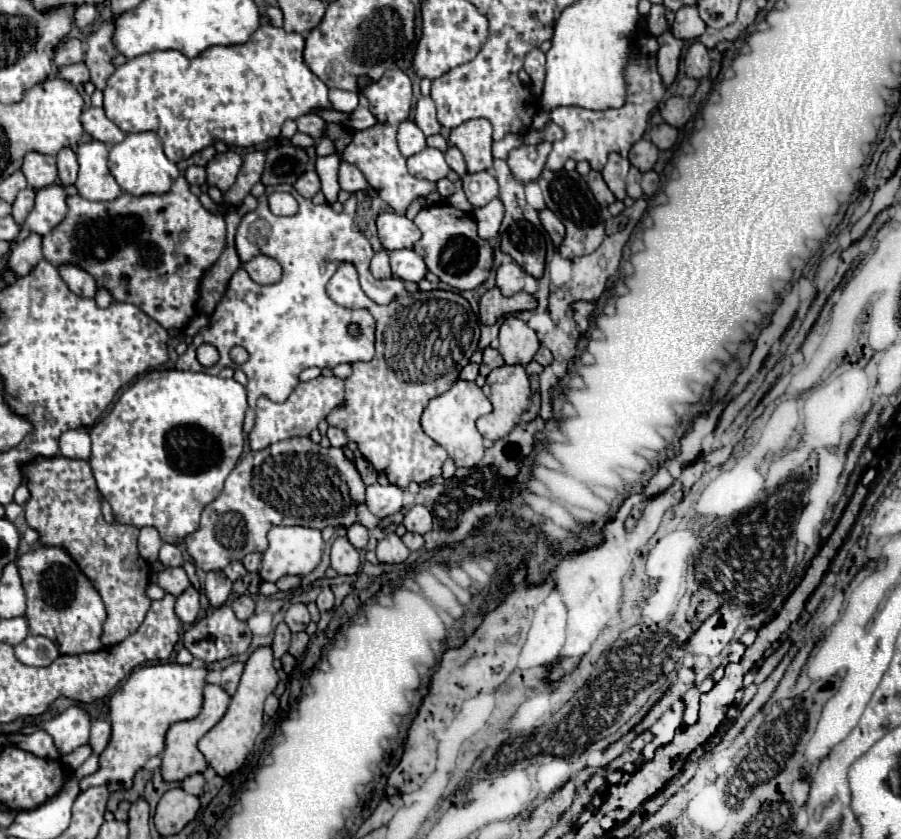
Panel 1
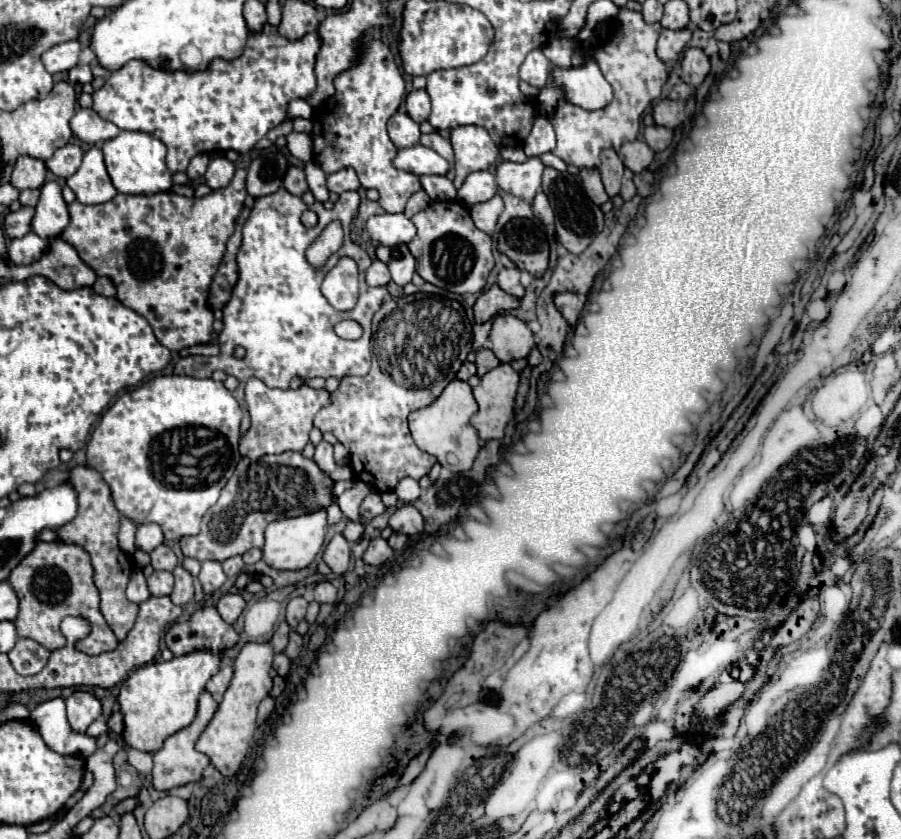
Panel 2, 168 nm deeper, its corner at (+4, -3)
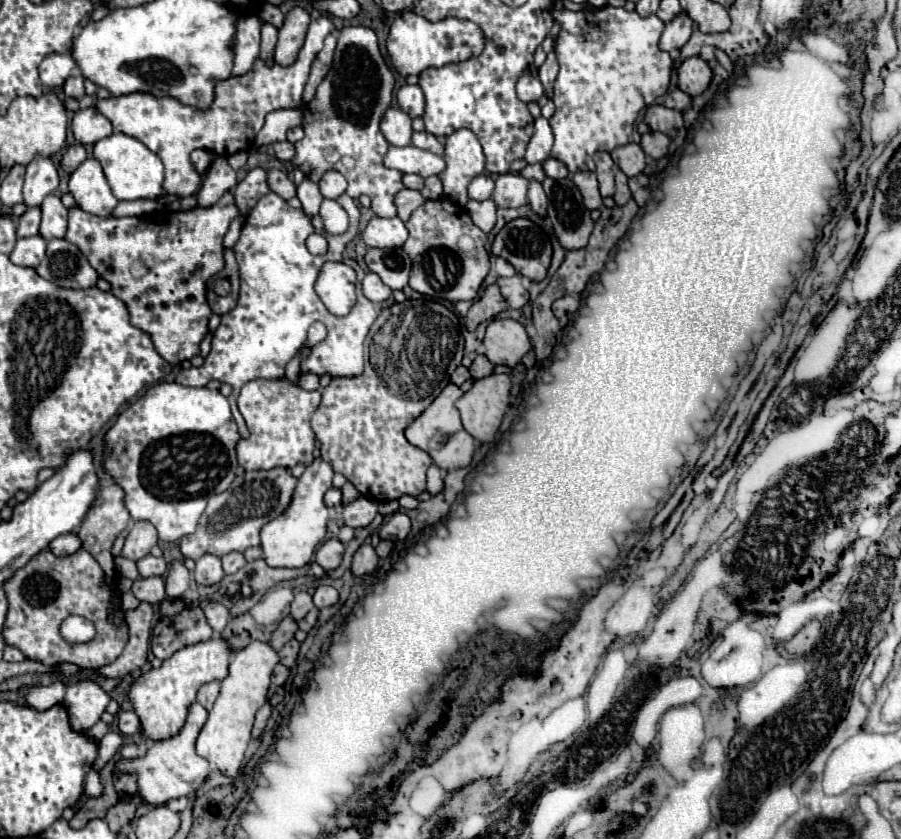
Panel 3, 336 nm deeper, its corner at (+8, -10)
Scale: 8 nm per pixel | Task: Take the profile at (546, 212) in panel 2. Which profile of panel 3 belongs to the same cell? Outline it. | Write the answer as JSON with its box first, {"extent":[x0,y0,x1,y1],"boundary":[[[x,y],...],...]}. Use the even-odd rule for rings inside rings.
{"extent":[528,180,548,216],"boundary":[[[530,180],[530,186],[528,186],[528,204],[530,204],[530,208],[532,208],[538,216],[544,216],[544,214],[546,214],[548,198],[546,198],[546,194],[544,194],[542,182]]]}

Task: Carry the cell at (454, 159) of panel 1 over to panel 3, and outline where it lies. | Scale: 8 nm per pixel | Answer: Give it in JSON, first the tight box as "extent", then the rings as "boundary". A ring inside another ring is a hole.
{"extent":[412,132,444,154],"boundary":[[[414,132],[412,144],[418,146],[418,148],[436,152],[436,154],[442,154],[442,152],[444,152],[444,146],[440,144],[440,140],[438,140],[434,134],[430,134],[430,132]]]}

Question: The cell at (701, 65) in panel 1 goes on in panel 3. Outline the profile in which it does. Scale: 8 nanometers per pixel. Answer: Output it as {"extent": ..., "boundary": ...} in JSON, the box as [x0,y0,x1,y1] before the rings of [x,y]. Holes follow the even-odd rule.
{"extent":[678,56,712,96],"boundary":[[[700,56],[686,58],[678,68],[678,88],[688,96],[702,94],[708,88],[710,80],[712,80],[712,70]]]}

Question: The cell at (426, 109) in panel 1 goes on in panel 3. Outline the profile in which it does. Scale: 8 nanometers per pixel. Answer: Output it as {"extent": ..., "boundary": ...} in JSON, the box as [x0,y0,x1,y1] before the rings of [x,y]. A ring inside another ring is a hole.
{"extent":[396,86,424,118],"boundary":[[[402,86],[396,94],[396,100],[400,104],[400,108],[410,116],[410,118],[416,118],[416,116],[422,116],[424,114],[424,94],[420,90],[420,86]]]}

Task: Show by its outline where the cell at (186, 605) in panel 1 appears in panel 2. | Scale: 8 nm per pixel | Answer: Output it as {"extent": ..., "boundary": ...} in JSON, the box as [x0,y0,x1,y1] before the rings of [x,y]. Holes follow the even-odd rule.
{"extent":[170,565,194,607],"boundary":[[[178,565],[178,567],[174,569],[174,579],[176,579],[176,583],[174,583],[174,591],[172,591],[170,599],[172,599],[174,605],[184,607],[186,603],[190,603],[190,601],[194,599],[192,577],[190,577],[190,573],[188,573],[186,569],[182,569],[182,567]]]}

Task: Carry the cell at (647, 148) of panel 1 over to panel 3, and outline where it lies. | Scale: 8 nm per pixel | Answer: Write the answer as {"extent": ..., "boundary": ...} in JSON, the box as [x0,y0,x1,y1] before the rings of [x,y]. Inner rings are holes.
{"extent":[612,142,646,176],"boundary":[[[634,142],[614,148],[612,150],[612,160],[618,164],[618,168],[626,176],[636,176],[646,166],[646,154],[644,154],[644,150],[638,144],[634,144]]]}

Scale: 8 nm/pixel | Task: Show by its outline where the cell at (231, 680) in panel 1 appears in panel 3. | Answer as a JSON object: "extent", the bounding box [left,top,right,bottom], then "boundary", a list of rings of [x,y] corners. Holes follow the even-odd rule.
{"extent":[196,682,220,710],"boundary":[[[208,682],[208,684],[204,684],[200,690],[198,690],[198,698],[196,698],[196,702],[200,702],[206,710],[210,710],[212,708],[212,704],[214,704],[214,700],[216,700],[216,696],[218,696],[218,692],[220,692],[220,682]]]}

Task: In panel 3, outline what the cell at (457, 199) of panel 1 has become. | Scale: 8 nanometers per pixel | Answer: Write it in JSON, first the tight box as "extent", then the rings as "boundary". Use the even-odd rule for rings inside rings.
{"extent":[438,130,484,206],"boundary":[[[456,130],[444,144],[446,170],[438,174],[444,196],[460,206],[468,202],[466,188],[472,178],[484,172],[484,152],[472,130]]]}

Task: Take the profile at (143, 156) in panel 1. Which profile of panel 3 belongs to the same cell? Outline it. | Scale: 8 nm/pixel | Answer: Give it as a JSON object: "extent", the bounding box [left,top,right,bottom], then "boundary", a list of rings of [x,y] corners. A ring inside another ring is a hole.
{"extent":[94,132,164,200],"boundary":[[[114,132],[112,136],[98,140],[94,144],[94,158],[102,164],[112,194],[118,200],[154,200],[162,194],[164,182],[162,160],[154,152],[150,152],[140,140],[126,136],[122,132]]]}

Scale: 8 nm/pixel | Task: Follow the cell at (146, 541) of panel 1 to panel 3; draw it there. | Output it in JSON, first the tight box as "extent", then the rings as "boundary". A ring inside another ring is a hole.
{"extent":[122,520,158,560],"boundary":[[[138,520],[132,522],[134,526],[130,528],[126,540],[124,540],[124,548],[122,548],[122,556],[130,558],[130,560],[140,560],[146,554],[150,554],[150,548],[158,542],[158,532],[156,528],[146,522],[146,520]]]}

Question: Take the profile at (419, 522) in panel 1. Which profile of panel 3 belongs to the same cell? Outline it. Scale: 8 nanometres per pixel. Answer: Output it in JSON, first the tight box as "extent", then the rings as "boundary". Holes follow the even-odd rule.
{"extent":[378,512,410,540],"boundary":[[[396,512],[388,518],[388,522],[384,522],[378,530],[378,536],[382,540],[404,540],[410,532],[410,518],[404,512]]]}

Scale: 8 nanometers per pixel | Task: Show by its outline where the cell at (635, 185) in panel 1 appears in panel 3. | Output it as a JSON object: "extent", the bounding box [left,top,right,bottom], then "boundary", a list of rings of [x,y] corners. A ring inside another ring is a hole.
{"extent":[614,172,632,206],"boundary":[[[616,172],[616,194],[614,194],[614,202],[618,204],[618,206],[624,206],[628,200],[632,198],[632,194],[630,194],[630,190],[628,190],[628,178],[626,178],[626,174],[624,172]]]}

